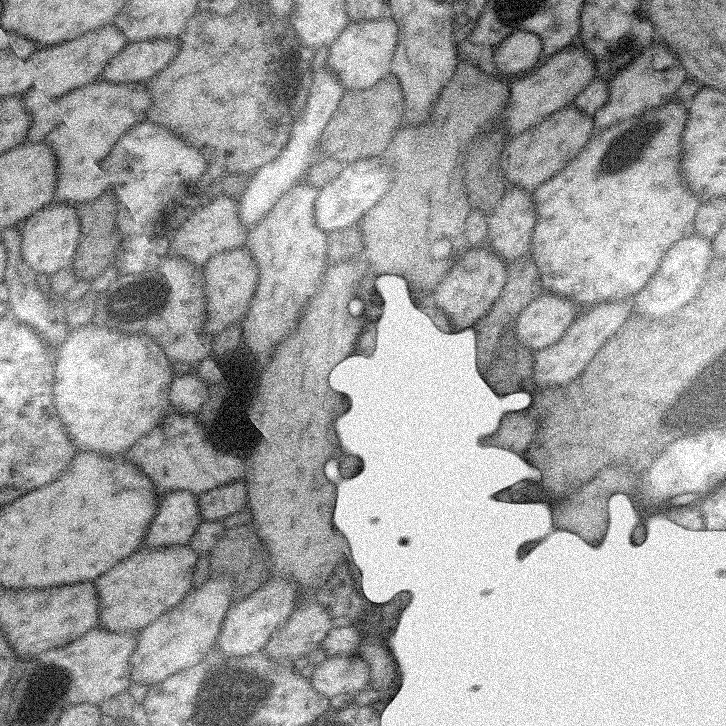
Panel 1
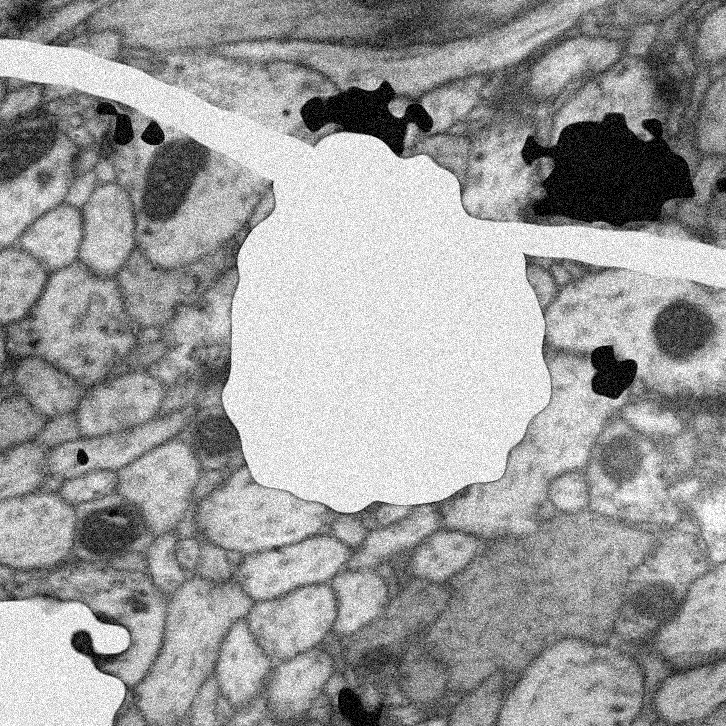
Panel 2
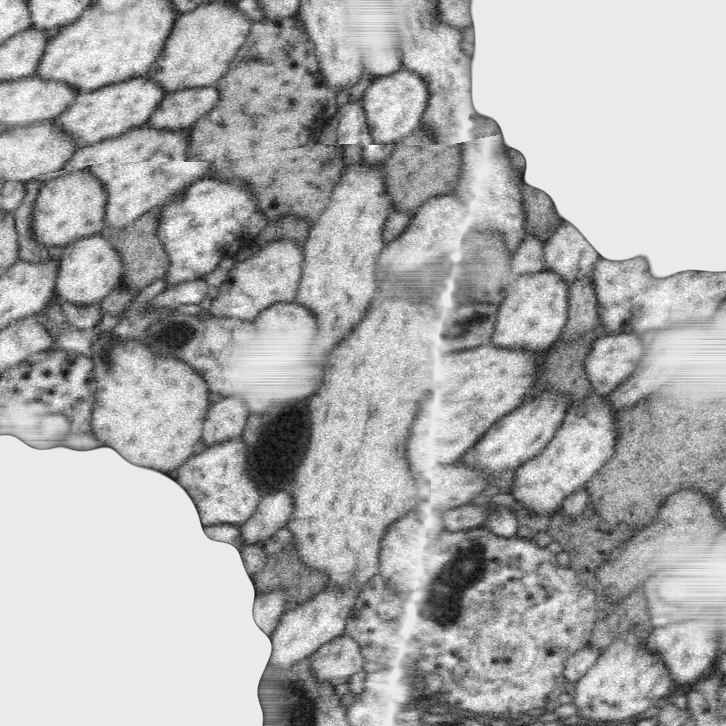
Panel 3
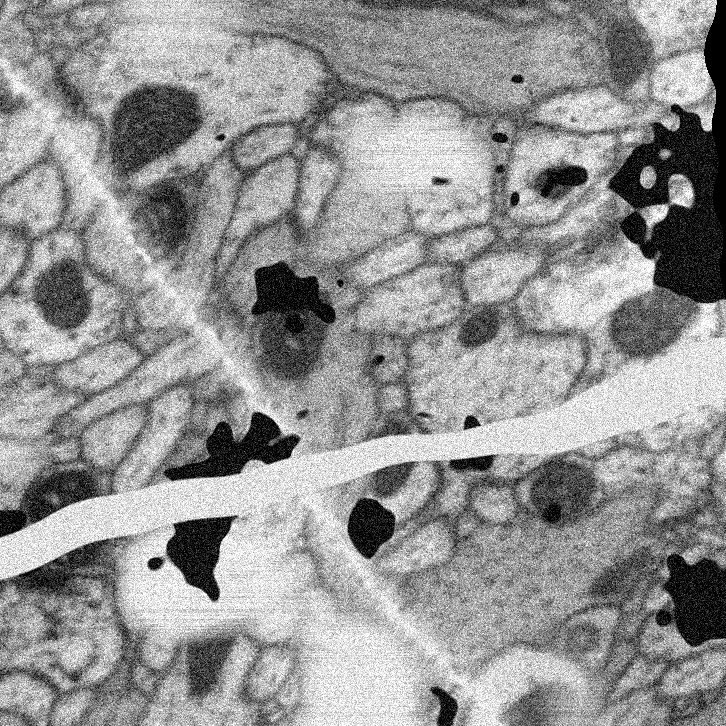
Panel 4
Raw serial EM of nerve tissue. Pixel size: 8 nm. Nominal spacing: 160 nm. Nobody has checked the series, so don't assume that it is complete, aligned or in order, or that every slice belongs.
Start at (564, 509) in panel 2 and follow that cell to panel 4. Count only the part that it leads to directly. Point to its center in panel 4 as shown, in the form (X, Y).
(493, 503)

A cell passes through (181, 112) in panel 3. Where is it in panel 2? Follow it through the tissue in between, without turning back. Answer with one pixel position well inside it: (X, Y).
(54, 238)

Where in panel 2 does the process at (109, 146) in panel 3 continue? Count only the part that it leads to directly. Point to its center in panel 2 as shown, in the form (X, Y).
(5, 284)

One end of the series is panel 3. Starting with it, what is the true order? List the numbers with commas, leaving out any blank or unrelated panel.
3, 1, 4, 2

